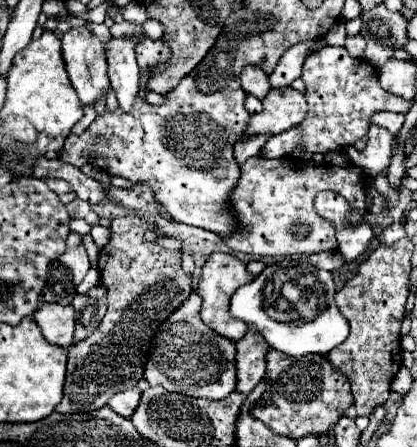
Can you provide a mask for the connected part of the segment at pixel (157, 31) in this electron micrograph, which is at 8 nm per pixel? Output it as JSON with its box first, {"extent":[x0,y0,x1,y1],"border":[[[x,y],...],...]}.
{"extent":[141,19,163,39],"border":[[[155,19],[145,21],[143,27],[141,27],[141,31],[143,31],[145,37],[151,37],[151,39],[161,39],[163,37],[163,25],[157,23]]]}

